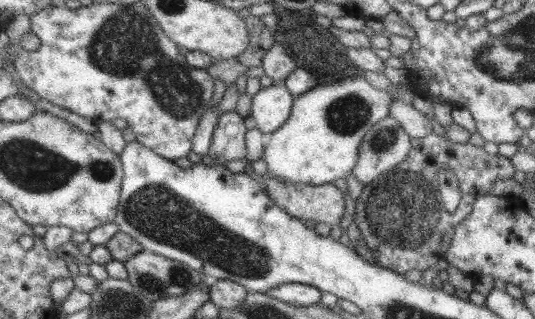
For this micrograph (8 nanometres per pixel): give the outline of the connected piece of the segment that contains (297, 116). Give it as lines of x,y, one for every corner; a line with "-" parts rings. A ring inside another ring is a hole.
354,74
341,80
326,81
326,85
317,85
298,95
292,102
286,121
276,131
264,138
261,157
267,171
285,182
306,185
332,184
338,178
344,178
355,166
360,142
364,133
377,121
389,114
390,95
374,89
361,74

